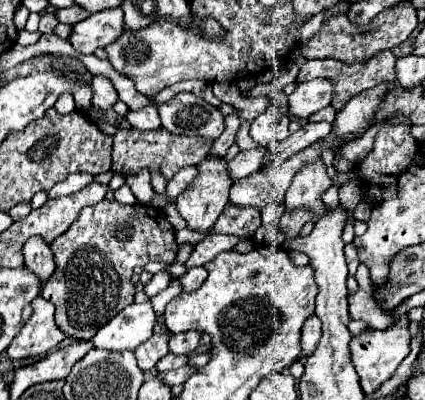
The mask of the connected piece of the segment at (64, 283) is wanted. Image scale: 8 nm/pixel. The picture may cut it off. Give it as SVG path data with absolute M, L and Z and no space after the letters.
M103 199L97 205L89 205L79 211L77 221L51 243L51 251L55 257L55 273L43 287L43 299L51 301L55 305L55 321L57 327L75 339L91 339L101 325L105 325L109 319L117 315L117 301L119 311L133 303L135 297L135 285L131 283L131 275L137 265L145 265L149 261L159 261L163 265L173 265L177 255L177 243L175 243L175 231L171 235L169 221L163 213L163 209L147 207L147 205L121 205L115 199Z

